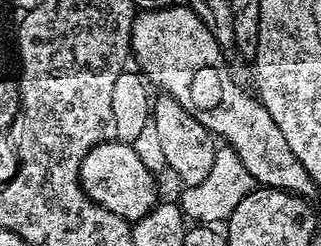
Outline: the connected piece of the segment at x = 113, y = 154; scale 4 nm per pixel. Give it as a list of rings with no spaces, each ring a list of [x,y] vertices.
[[[100,143],[83,157],[81,166],[81,188],[103,209],[115,213],[119,217],[129,220],[130,224],[135,224],[152,207],[157,206],[159,196],[157,196],[157,183],[154,172],[139,161],[139,153],[128,143]]]

